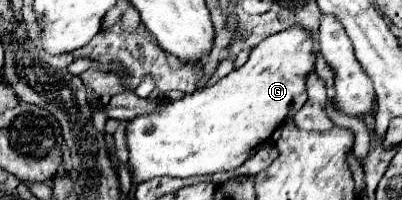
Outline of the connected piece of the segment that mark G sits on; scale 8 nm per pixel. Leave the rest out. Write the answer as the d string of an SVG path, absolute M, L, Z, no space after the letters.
M296 23L258 43L250 53L250 59L218 83L196 89L194 93L188 93L182 101L170 101L156 113L136 117L126 129L126 141L130 151L128 165L134 169L134 179L142 183L156 175L192 177L238 169L262 147L274 145L280 139L284 123L306 103L306 79L314 71L314 67L316 49L312 33L304 29L304 25Z

